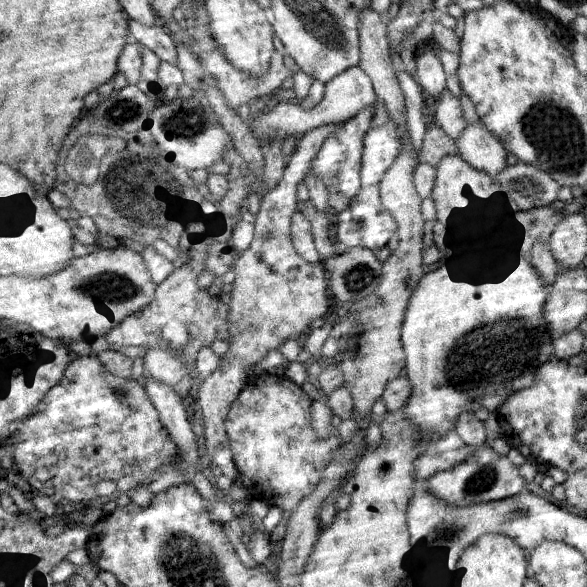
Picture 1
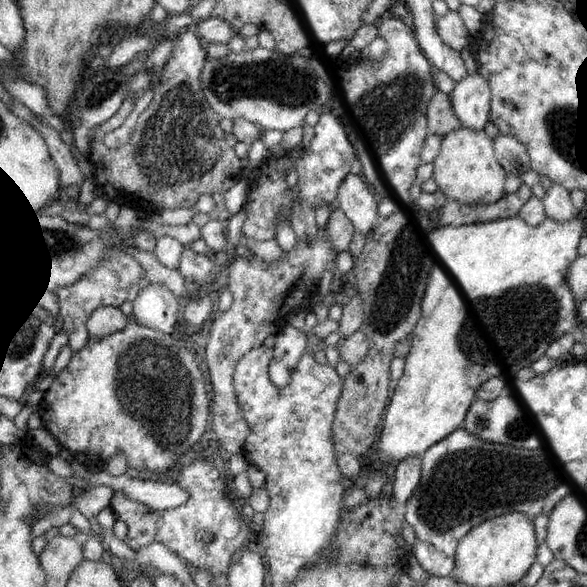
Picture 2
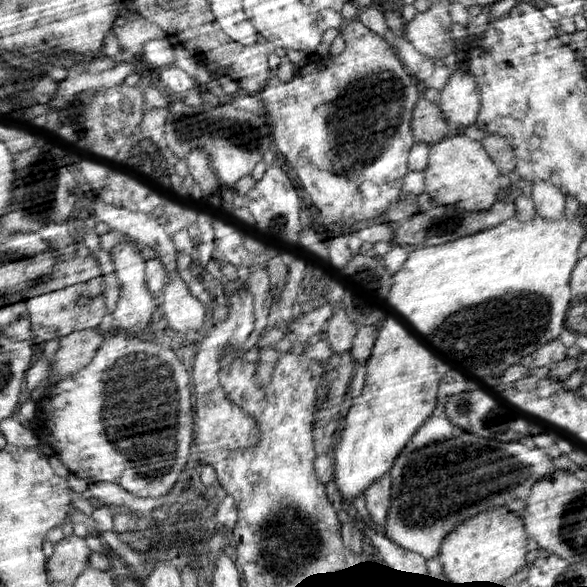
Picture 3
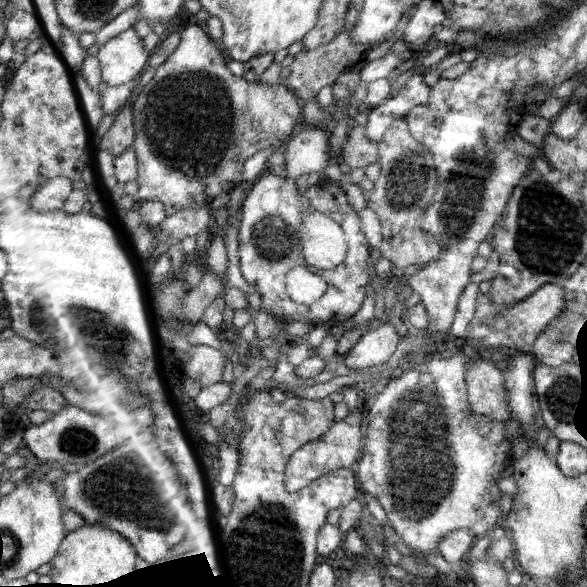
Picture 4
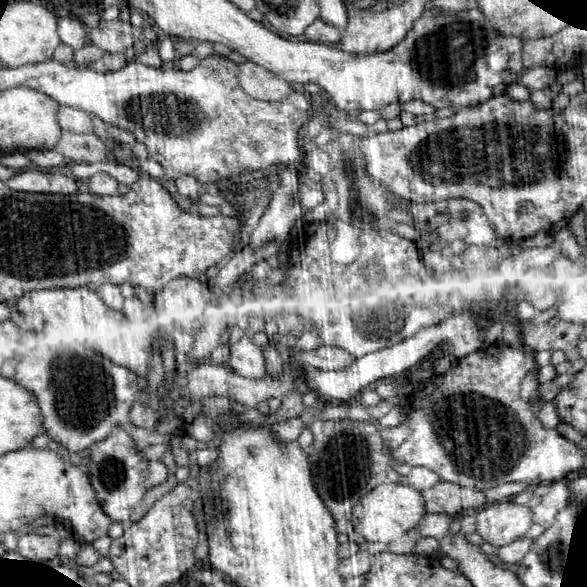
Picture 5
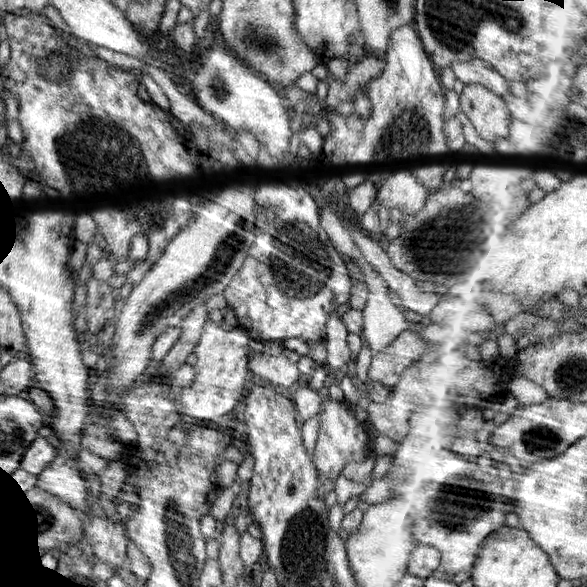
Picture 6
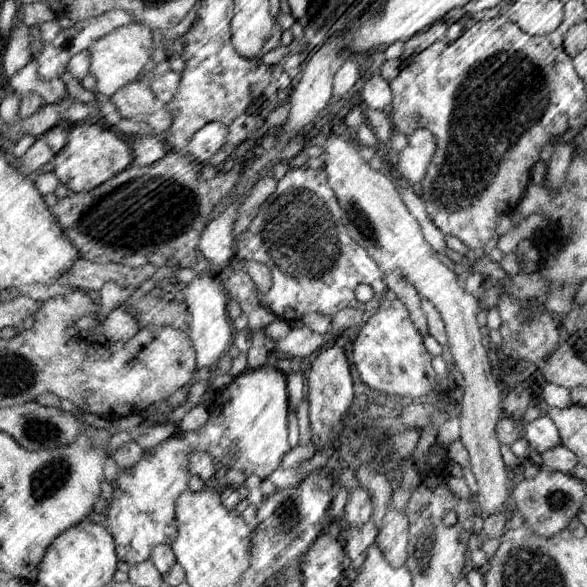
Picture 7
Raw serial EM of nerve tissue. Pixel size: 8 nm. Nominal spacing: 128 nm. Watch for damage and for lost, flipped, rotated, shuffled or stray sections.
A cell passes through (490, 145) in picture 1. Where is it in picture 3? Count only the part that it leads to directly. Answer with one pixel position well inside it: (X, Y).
(462, 101)

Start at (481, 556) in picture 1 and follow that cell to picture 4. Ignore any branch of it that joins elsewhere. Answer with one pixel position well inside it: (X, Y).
(93, 565)

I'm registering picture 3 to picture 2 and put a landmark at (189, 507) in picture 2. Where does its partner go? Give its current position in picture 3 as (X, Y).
(171, 521)

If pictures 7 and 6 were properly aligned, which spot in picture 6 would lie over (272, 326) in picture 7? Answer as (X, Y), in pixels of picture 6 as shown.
(326, 359)

